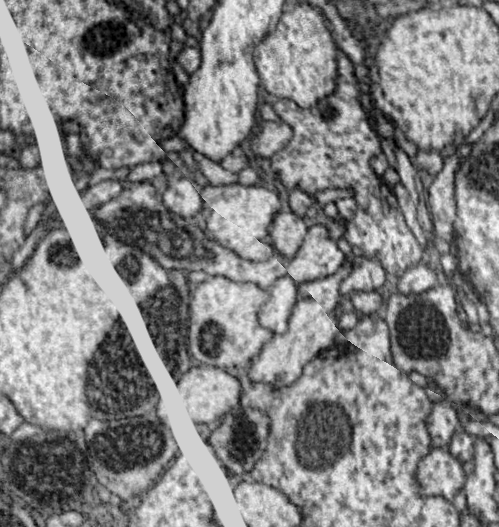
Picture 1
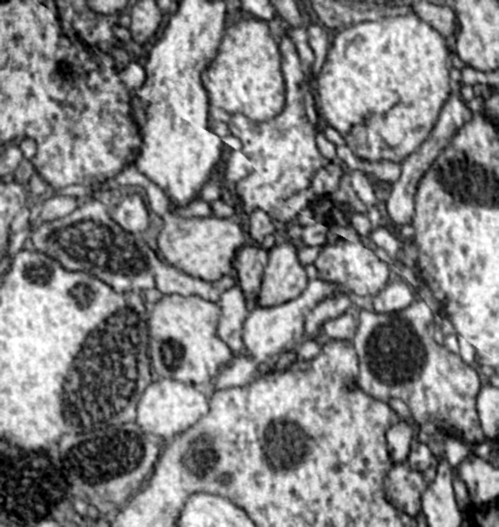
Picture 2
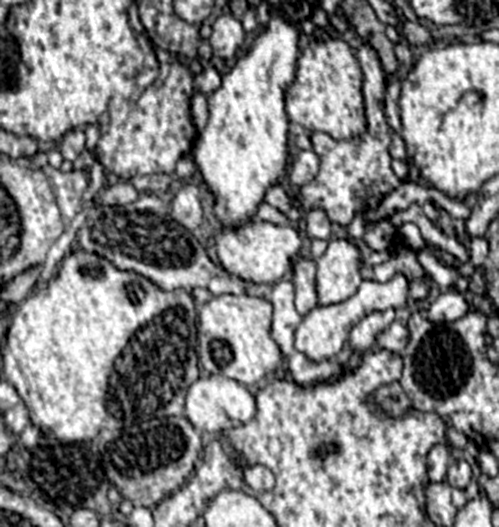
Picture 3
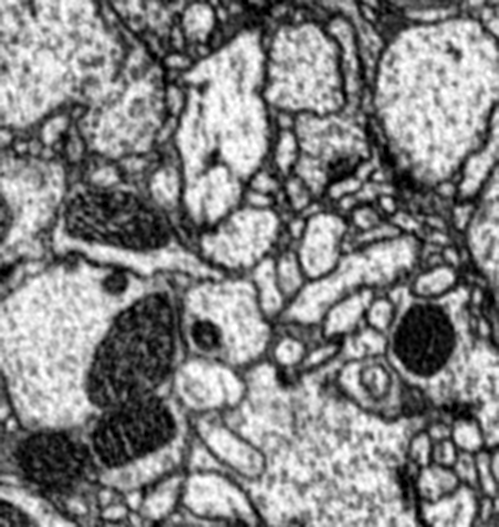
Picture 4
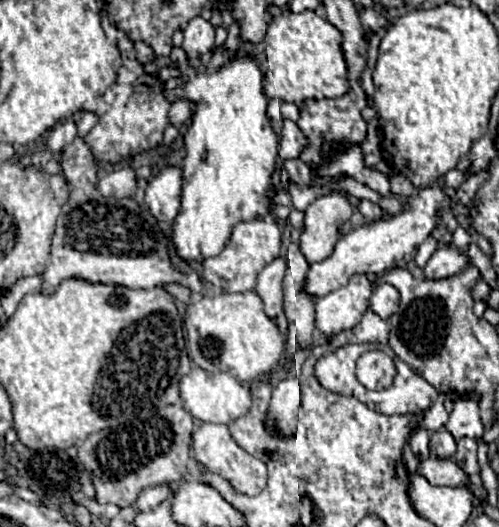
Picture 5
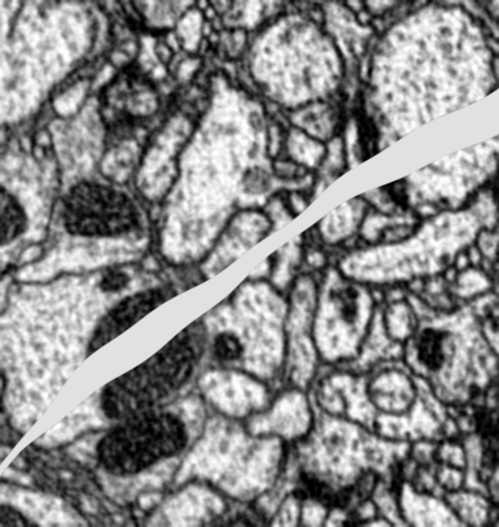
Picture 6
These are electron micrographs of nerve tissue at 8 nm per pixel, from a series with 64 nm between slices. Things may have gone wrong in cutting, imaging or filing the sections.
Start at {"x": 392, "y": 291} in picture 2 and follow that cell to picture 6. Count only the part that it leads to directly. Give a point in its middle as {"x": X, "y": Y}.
{"x": 473, "y": 282}

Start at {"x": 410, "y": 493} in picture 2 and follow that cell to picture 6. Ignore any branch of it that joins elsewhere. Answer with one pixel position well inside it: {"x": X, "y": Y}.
{"x": 472, "y": 508}

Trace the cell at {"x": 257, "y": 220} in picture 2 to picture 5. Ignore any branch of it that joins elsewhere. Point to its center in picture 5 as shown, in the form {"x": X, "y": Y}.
{"x": 301, "y": 175}

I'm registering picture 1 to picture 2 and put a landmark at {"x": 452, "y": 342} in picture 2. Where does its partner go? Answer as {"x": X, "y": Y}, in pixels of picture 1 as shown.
{"x": 479, "y": 323}

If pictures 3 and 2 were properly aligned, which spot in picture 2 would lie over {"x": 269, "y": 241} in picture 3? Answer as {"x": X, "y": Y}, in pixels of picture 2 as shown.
{"x": 215, "y": 240}

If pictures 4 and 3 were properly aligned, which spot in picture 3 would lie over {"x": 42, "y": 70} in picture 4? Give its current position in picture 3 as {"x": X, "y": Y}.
{"x": 68, "y": 83}

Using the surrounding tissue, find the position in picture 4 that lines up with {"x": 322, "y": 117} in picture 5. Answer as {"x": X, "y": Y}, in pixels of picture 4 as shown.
{"x": 323, "y": 129}

